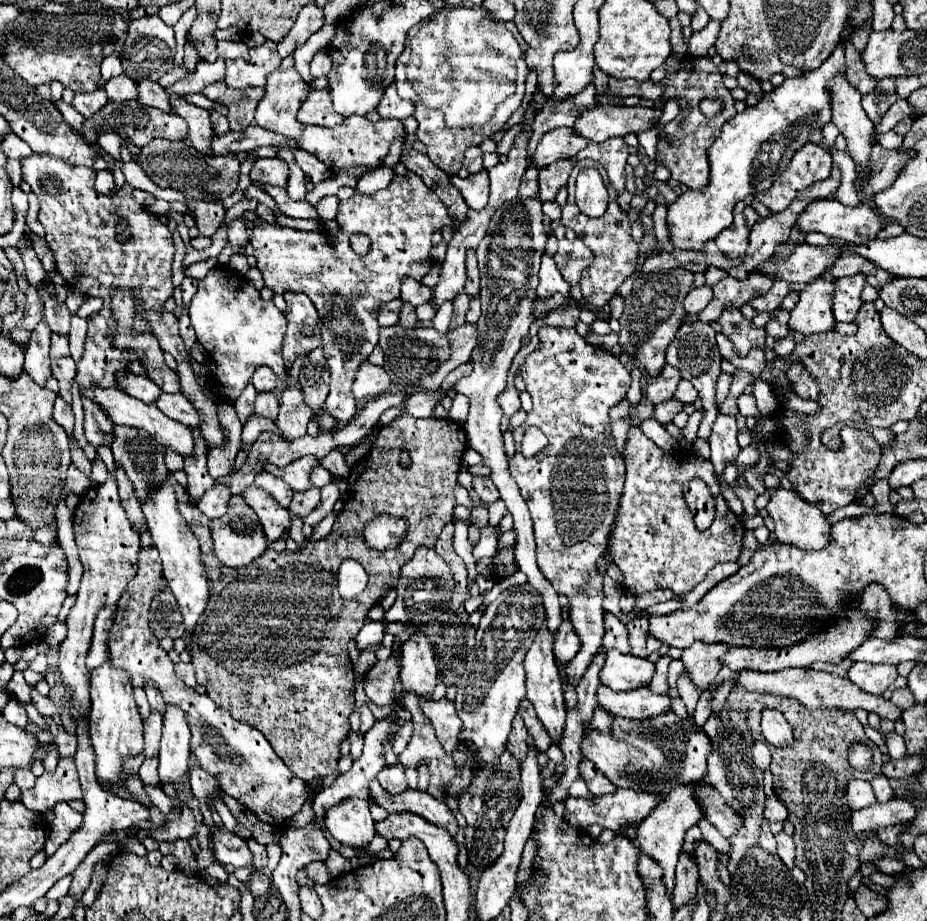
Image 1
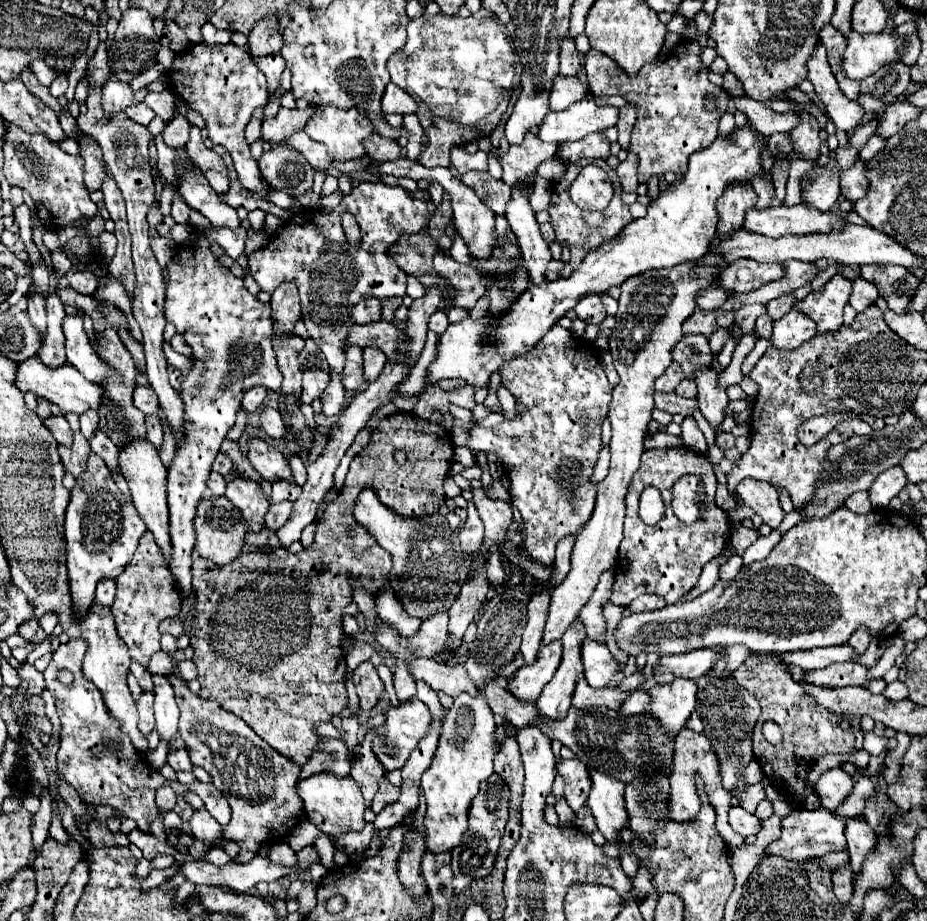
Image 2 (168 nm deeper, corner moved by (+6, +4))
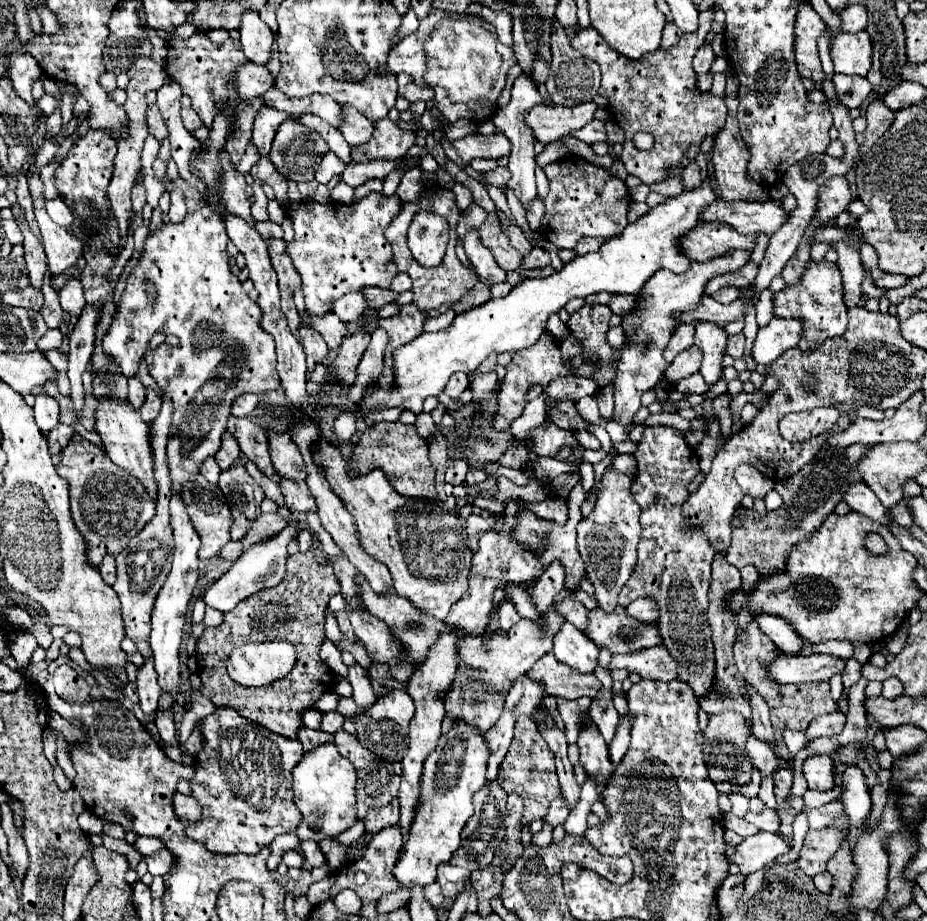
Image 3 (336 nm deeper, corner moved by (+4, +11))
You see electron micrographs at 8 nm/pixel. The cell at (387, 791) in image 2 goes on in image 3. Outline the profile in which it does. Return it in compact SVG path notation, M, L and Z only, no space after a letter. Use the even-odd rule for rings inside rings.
M394 800L392 804L388 804L386 808L378 808L378 810L370 810L368 816L364 818L364 836L370 840L378 830L386 828L386 826L398 826L400 820L400 810L398 810L398 800Z

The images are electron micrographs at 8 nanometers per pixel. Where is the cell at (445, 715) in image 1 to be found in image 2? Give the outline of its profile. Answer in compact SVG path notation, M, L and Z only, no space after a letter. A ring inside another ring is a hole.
M410 699L386 713L386 735L372 739L372 751L386 771L402 769L412 749L432 727L432 713L420 699Z

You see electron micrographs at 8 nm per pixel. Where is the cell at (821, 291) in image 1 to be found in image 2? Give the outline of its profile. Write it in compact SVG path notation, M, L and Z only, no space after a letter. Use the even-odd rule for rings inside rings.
M796 305L782 319L774 321L772 345L778 349L794 349L816 335L816 323Z

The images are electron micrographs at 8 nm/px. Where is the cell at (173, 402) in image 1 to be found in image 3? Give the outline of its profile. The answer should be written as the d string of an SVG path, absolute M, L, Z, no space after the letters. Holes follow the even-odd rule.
M130 378L128 380L128 402L134 408L140 408L144 404L144 394L146 394L146 388L142 386L142 382L138 378Z

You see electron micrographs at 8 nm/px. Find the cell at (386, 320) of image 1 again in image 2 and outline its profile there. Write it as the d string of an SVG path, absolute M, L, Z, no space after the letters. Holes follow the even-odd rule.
M362 299L352 309L352 315L358 325L376 323L376 321L380 321L380 315L382 315L382 303L380 303L380 299Z

